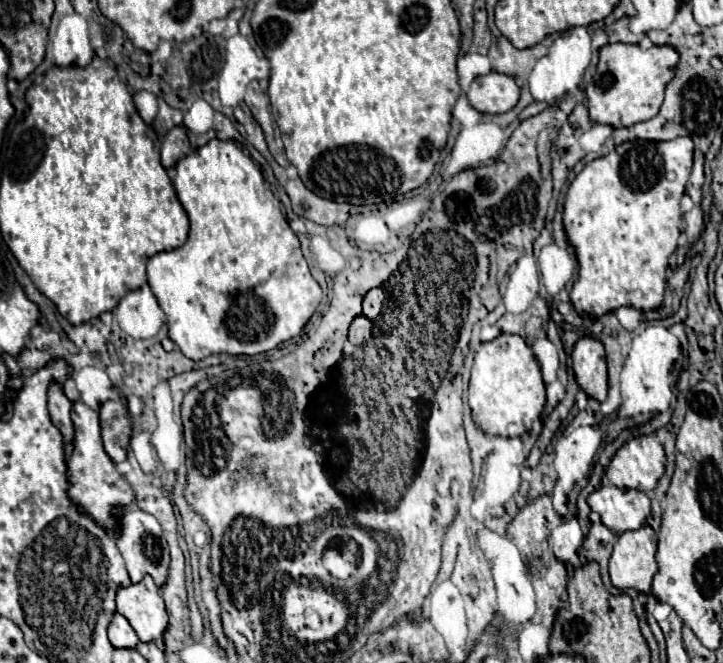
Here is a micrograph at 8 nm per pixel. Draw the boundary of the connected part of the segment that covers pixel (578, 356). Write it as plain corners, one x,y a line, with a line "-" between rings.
581,337
571,353
573,373
579,387
597,401
607,399
607,363
603,343
593,337

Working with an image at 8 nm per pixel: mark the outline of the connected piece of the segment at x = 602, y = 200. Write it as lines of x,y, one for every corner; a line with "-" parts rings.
677,137
671,141
627,141
609,155
593,159
573,179
565,197
563,225
579,259
579,277
571,289
573,307
587,317
601,317
617,307
635,307
639,311
657,309
663,303
667,285
669,257
677,247
681,233
679,199
685,191
693,165
693,141

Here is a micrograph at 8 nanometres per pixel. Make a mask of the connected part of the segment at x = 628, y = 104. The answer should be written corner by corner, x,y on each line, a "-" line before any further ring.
607,43
599,49
599,63
593,81
587,85
587,109
595,123
629,127
657,115
667,83
675,75
679,53
671,45
651,45
643,49
631,43

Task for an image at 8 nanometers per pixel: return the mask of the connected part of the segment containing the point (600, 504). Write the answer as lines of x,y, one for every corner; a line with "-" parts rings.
603,483
593,491
587,497
587,503
613,533
639,529
651,513
647,493
637,489
619,489
611,483

